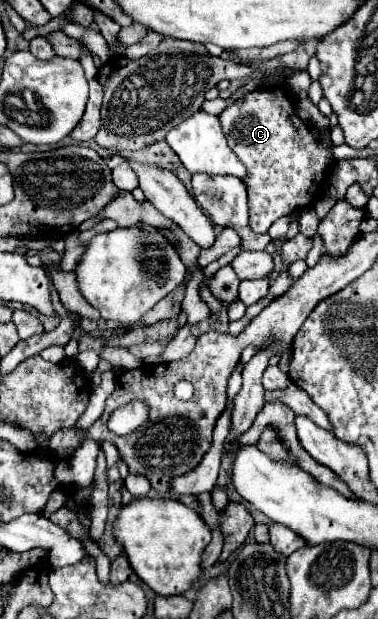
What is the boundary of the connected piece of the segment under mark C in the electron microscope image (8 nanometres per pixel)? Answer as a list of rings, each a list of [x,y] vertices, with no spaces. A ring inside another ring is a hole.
[[[258,88],[250,92],[244,100],[238,100],[226,106],[226,110],[222,110],[218,118],[222,122],[222,130],[226,134],[230,150],[238,156],[238,160],[246,166],[246,172],[248,172],[244,178],[244,186],[248,192],[250,226],[254,232],[268,232],[272,222],[276,222],[278,218],[298,208],[306,208],[320,198],[324,188],[324,174],[334,162],[334,156],[332,156],[332,150],[312,134],[312,128],[298,118],[296,102],[284,90]]]

